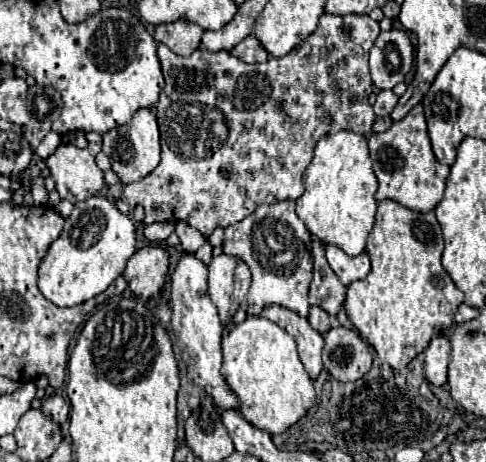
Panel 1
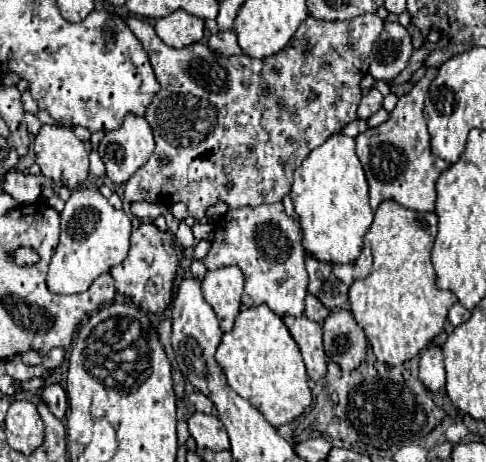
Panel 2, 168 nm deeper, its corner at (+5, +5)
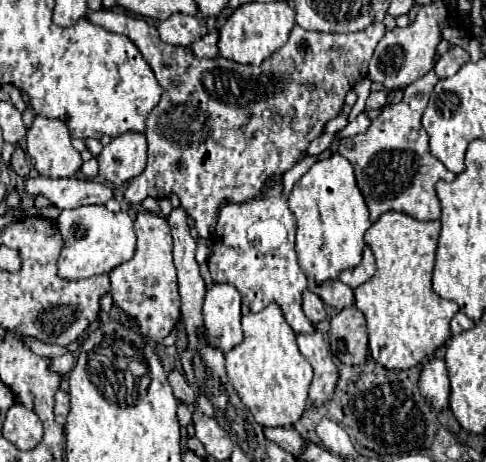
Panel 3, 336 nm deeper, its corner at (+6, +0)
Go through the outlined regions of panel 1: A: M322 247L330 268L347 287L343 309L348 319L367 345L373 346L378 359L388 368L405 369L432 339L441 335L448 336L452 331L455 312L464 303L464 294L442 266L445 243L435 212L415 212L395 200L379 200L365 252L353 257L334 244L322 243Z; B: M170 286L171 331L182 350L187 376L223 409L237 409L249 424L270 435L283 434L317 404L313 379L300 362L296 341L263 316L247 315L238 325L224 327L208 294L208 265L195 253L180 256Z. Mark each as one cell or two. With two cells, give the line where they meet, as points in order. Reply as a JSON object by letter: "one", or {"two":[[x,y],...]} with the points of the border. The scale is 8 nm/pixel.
{"A":{"two":[[365,252],[370,265],[368,273],[363,278],[352,281],[347,287]]},"B":{"two":[[225,327],[220,337],[222,354],[220,373],[229,389],[236,396],[237,409]]}}

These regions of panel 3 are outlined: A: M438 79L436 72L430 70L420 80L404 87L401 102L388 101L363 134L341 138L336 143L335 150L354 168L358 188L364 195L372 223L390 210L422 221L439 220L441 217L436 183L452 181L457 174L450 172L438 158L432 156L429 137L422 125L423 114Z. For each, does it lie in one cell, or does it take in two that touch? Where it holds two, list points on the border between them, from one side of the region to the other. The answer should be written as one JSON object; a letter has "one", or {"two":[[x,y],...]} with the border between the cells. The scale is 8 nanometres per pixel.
{"A":"one"}

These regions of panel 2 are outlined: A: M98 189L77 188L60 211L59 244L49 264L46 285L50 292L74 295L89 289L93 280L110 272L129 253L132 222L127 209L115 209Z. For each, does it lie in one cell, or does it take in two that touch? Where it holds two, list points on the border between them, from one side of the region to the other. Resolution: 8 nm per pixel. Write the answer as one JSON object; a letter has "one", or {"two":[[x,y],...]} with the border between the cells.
{"A":"one"}

